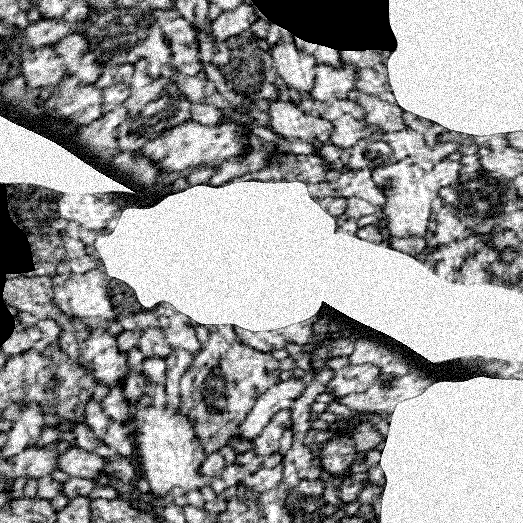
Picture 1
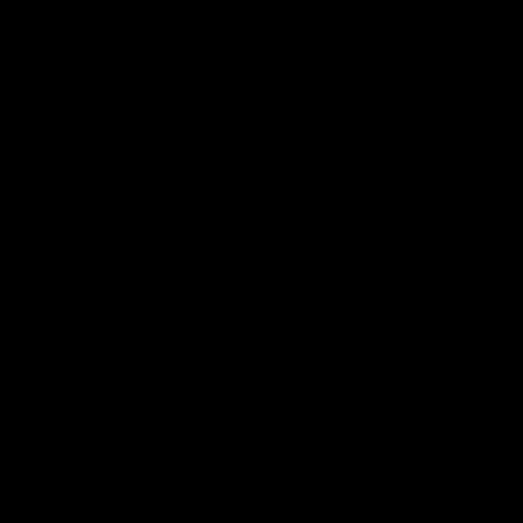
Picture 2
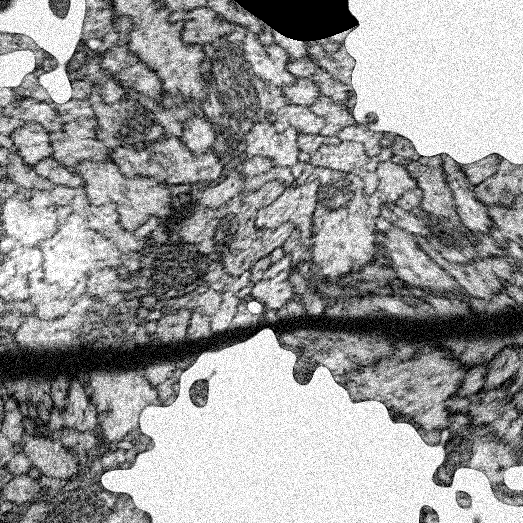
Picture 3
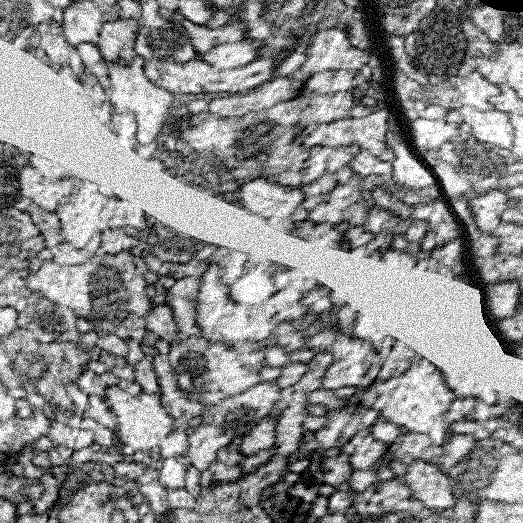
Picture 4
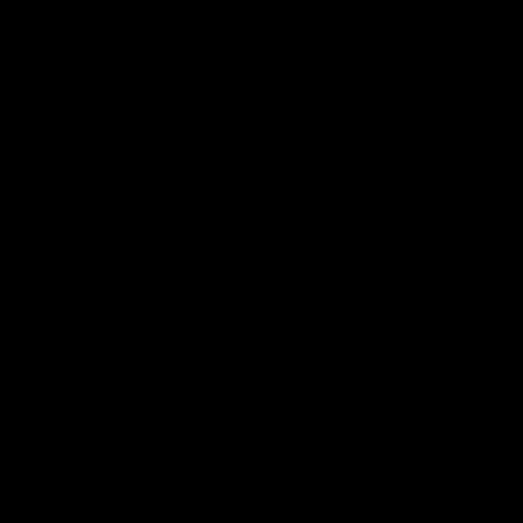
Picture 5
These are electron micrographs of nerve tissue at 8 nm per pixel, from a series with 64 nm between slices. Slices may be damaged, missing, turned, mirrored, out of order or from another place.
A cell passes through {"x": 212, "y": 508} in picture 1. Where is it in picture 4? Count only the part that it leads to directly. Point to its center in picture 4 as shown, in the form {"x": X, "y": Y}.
{"x": 192, "y": 478}

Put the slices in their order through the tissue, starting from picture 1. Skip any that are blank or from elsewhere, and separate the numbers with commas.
1, 4, 3

